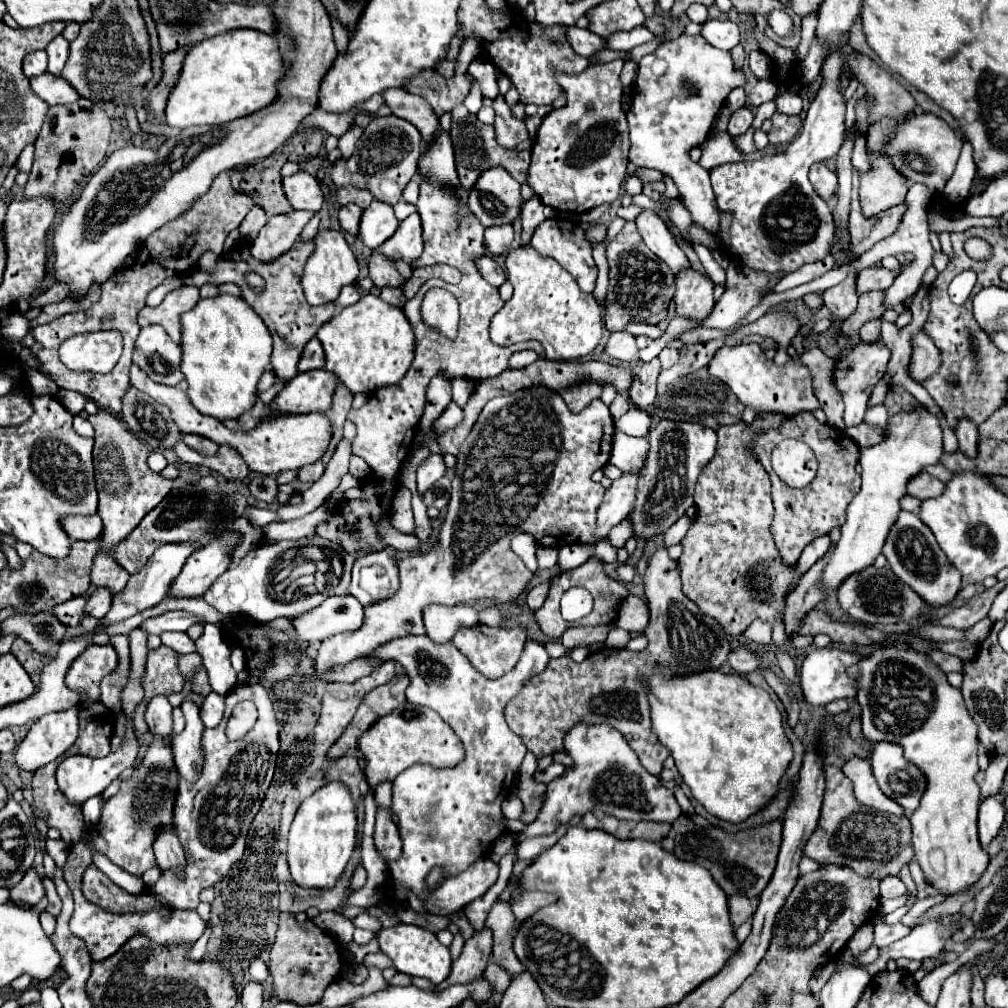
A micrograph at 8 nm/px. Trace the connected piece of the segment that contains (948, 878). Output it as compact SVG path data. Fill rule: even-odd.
M876 648L858 664L848 668L848 676L856 682L856 702L862 710L862 730L870 742L894 742L904 748L906 760L926 774L926 792L920 806L910 816L912 846L916 860L922 866L924 878L940 892L956 894L972 886L988 866L988 854L978 842L976 814L980 806L980 788L974 776L978 774L978 726L972 720L960 688L954 688L942 668L928 654L904 648Z

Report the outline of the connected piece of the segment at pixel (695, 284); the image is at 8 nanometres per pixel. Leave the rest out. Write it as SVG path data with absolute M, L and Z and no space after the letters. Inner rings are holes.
M686 268L682 276L676 278L676 312L678 316L688 316L702 320L714 308L714 282L706 272Z

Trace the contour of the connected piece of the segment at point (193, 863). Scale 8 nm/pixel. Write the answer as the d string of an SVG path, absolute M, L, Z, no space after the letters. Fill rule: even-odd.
M262 684L236 686L236 690L226 696L222 722L216 728L204 728L200 746L204 756L200 778L194 784L186 784L186 780L178 776L178 792L174 796L172 812L174 832L182 840L190 862L184 864L182 876L178 876L176 872L162 872L158 884L150 888L150 894L156 896L160 904L180 910L196 910L196 906L200 904L200 890L220 882L244 856L246 834L256 812L260 810L262 798L272 782L276 768L274 758L278 754L278 722L268 690ZM246 698L252 698L258 708L258 722L242 740L230 742L224 734L226 720L230 716L230 710Z

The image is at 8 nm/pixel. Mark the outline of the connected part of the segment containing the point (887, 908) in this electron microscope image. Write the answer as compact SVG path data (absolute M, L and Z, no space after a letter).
M908 893L904 894L901 897L895 898L895 899L886 899L886 898L881 898L880 904L879 904L879 910L883 914L889 914L899 907L902 907L907 900Z

